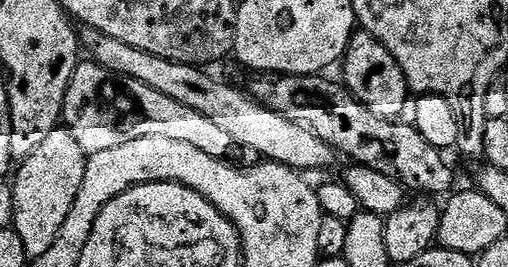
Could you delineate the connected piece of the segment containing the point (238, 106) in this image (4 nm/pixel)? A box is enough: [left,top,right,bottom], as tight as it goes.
[94,36,337,174]

